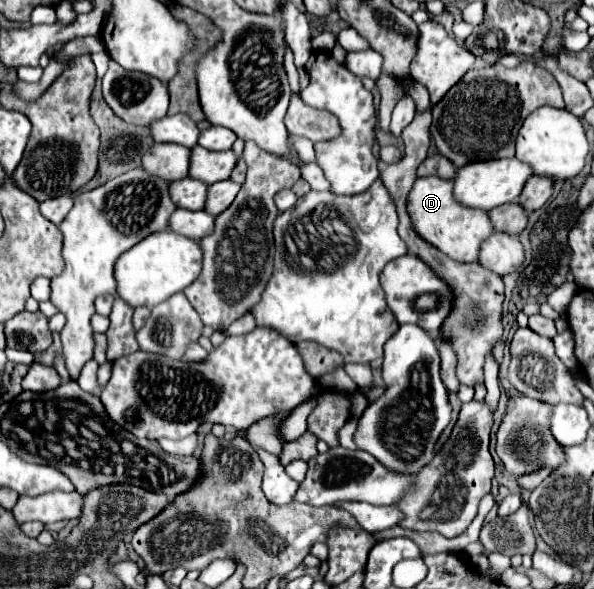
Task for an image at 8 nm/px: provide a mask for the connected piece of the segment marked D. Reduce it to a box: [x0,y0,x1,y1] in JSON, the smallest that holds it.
[407,177,493,263]

